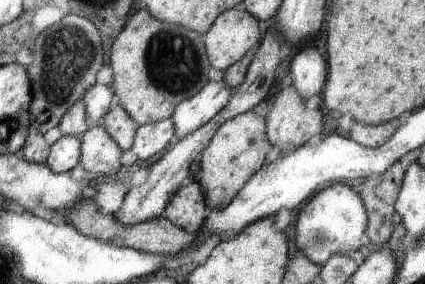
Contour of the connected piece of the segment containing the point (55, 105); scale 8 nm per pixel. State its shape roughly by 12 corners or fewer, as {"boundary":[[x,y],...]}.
{"boundary":[[66,16],[27,66],[31,130],[17,152],[45,164],[44,134],[96,82],[95,23]]}

